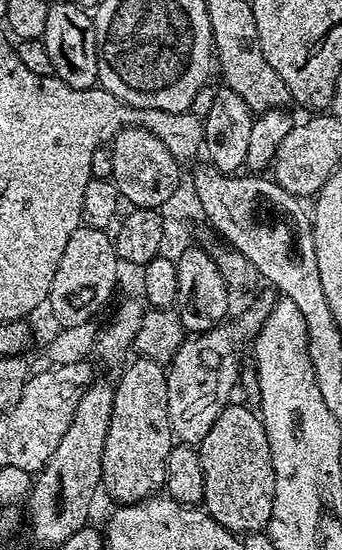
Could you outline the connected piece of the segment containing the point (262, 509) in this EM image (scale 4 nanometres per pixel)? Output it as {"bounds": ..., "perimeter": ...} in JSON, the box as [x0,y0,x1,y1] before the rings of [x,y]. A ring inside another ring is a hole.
{"bounds":[198,402,274,534],"perimeter":[[[236,402],[229,403],[219,414],[214,426],[210,426],[210,434],[202,438],[198,445],[202,474],[206,478],[203,509],[217,520],[227,532],[247,534],[263,532],[270,522],[270,510],[274,510],[274,466],[270,454],[270,442],[266,438],[264,421],[255,411]]]}

